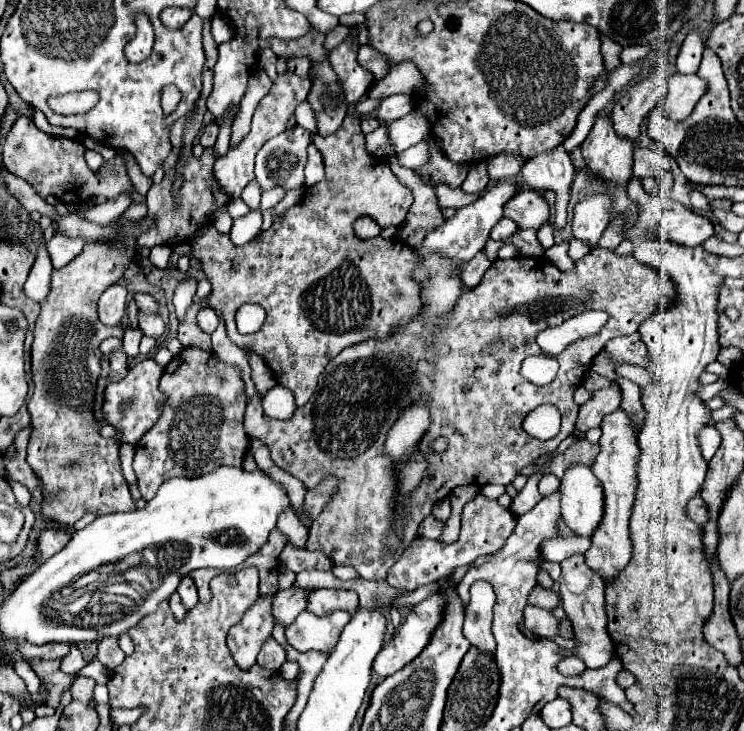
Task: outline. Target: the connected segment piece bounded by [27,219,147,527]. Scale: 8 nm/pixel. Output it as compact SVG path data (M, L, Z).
M127 221L119 233L113 245L105 243L85 243L85 249L75 261L71 261L63 269L53 271L53 283L51 283L51 293L47 301L41 305L41 315L37 319L35 327L35 339L33 339L33 383L35 383L35 393L27 403L29 415L31 415L31 439L27 445L27 463L31 469L41 477L43 483L43 493L45 493L45 503L43 503L43 515L49 519L55 519L61 525L73 527L85 513L119 513L119 511L135 511L133 497L129 493L129 485L121 475L121 465L119 465L119 443L113 439L103 439L99 435L99 423L93 419L93 395L95 395L95 385L97 377L101 371L101 351L99 343L105 337L113 335L123 335L121 327L107 327L99 321L97 317L97 301L101 293L115 285L125 267L133 261L137 255L137 245L135 237L147 229L147 221Z

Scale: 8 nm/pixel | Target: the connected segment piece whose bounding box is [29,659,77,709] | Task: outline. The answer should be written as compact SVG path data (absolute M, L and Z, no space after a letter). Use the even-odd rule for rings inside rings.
M31 659L29 665L39 675L41 691L48 693L46 705L56 709L61 694L71 688L71 683L77 679L77 675L63 673L59 659Z

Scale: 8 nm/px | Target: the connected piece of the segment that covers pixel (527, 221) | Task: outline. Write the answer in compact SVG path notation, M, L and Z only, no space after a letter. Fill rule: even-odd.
M521 189L503 207L503 215L513 219L519 229L539 229L549 219L549 205L537 191Z

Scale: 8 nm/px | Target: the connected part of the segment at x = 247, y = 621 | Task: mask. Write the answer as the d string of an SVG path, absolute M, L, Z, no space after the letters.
M261 597L245 613L241 623L231 627L227 635L229 651L241 669L249 669L255 663L259 647L263 645L263 639L271 637L271 631L273 631L271 601L273 597Z

